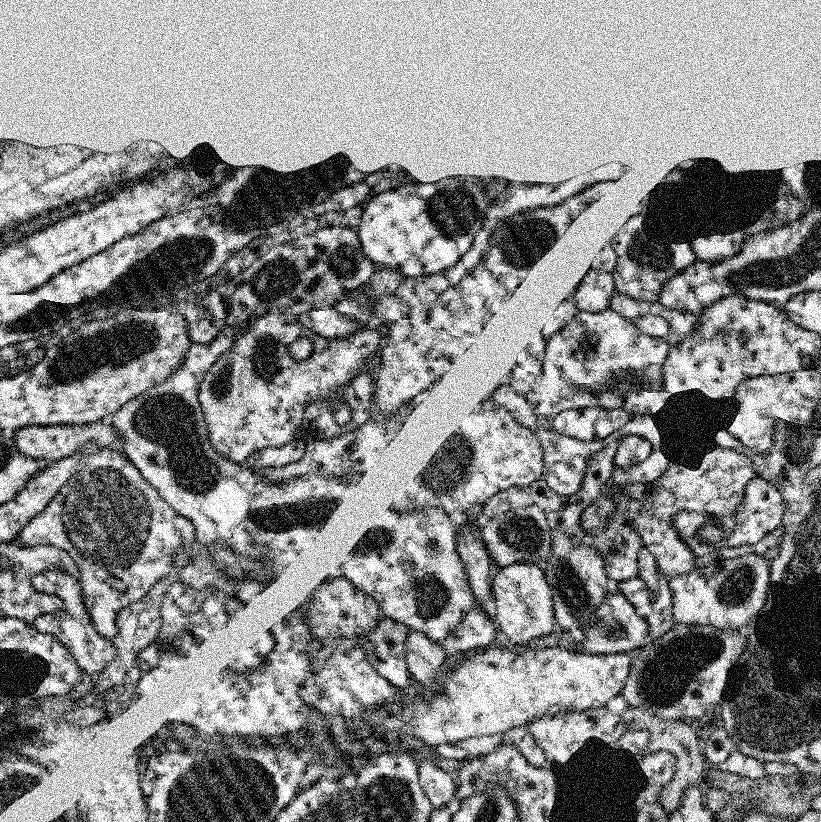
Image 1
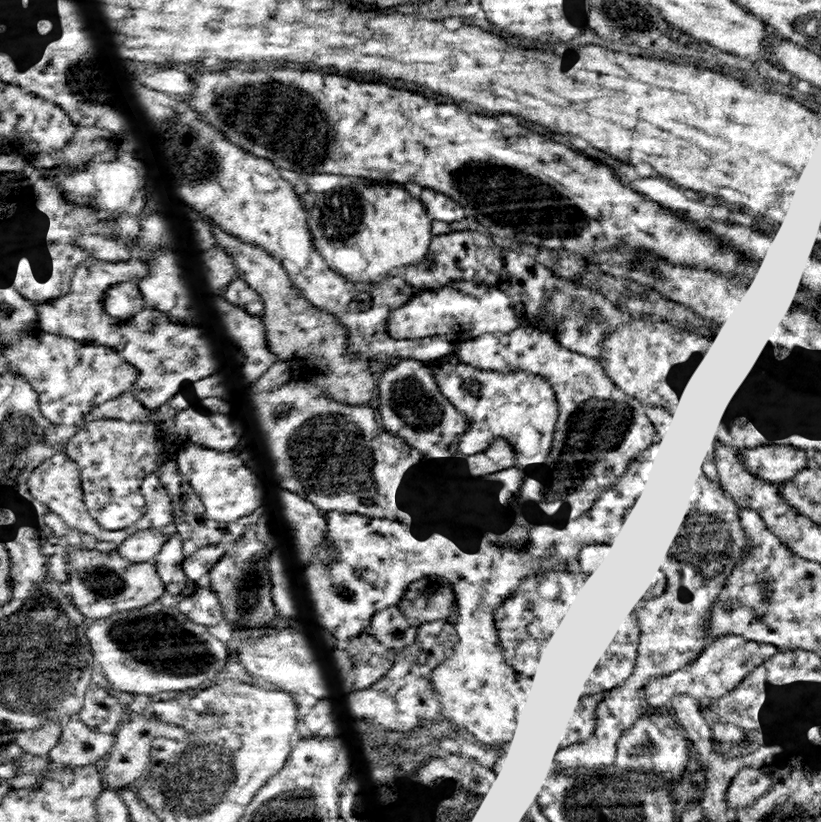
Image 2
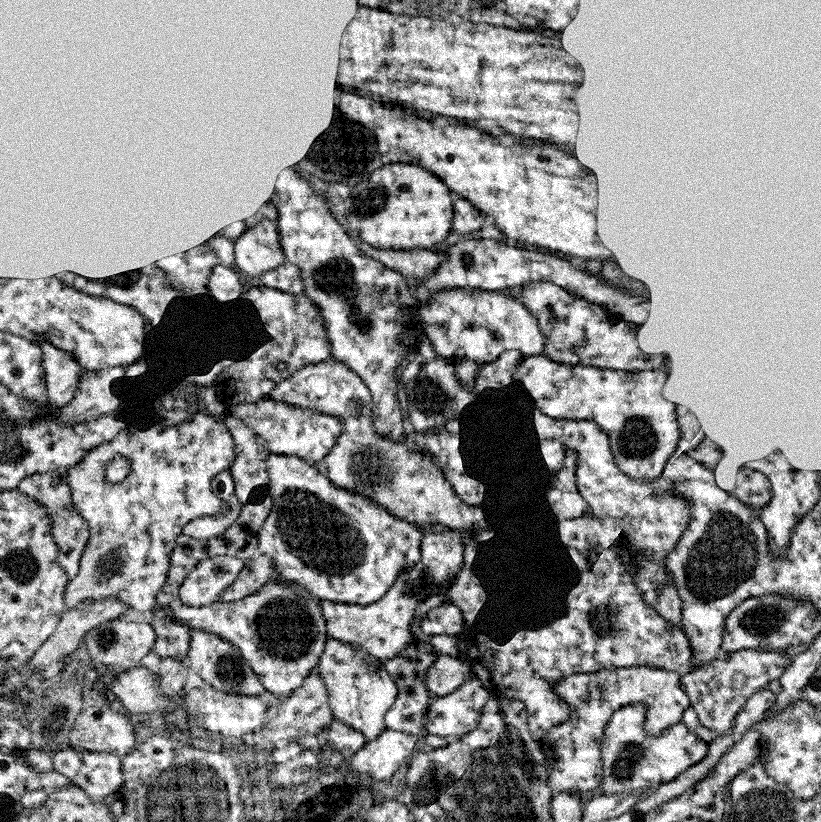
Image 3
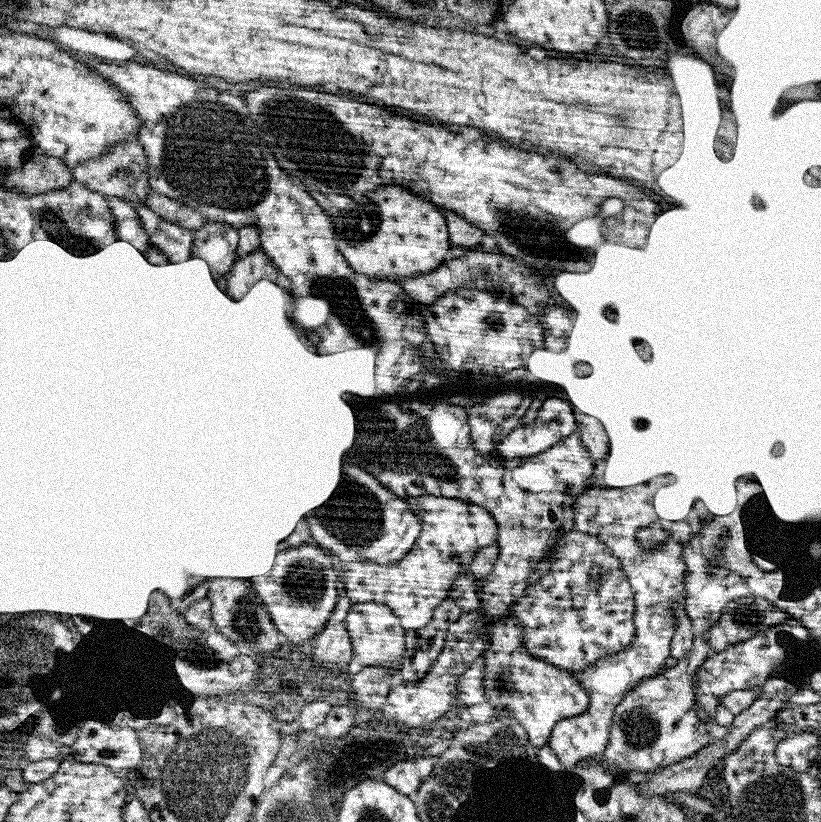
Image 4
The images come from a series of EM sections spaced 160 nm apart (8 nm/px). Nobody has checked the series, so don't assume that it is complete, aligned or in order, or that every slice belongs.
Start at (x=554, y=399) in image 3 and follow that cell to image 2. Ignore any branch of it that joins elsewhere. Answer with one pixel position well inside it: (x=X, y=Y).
(x=600, y=429)

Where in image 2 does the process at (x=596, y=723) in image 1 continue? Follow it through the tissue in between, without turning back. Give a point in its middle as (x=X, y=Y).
(x=199, y=785)

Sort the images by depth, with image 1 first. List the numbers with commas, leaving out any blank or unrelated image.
1, 2, 4, 3

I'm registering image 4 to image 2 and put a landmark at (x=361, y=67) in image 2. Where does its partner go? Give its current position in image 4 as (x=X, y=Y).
(x=378, y=90)

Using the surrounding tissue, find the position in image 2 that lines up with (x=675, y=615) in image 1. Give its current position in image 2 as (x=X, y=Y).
(x=146, y=589)

